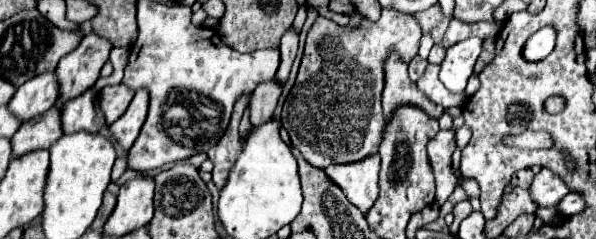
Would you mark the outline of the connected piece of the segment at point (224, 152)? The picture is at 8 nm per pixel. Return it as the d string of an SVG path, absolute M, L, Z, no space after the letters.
M249 96L237 100L237 106L233 110L233 118L229 122L227 132L217 142L217 146L207 152L209 160L215 164L215 168L213 168L213 182L215 182L215 186L219 190L221 190L221 186L225 186L225 182L229 178L229 172L231 172L233 164L237 162L237 156L243 150L243 142L241 142L241 136L239 136L239 120L241 120L243 110L247 108L247 104L249 104Z

